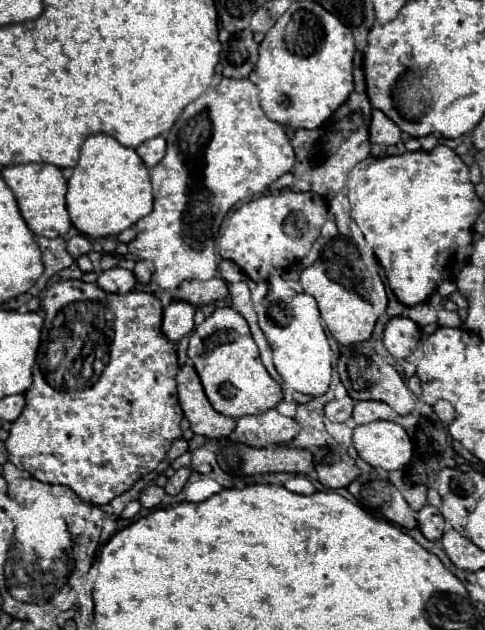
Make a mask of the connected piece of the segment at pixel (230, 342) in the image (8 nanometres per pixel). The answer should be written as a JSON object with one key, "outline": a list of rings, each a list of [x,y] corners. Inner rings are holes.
{"outline":[[[232,307],[216,309],[190,335],[188,359],[200,377],[202,389],[216,411],[228,417],[244,417],[274,409],[282,401],[282,387],[268,375],[258,359],[258,349],[252,343],[248,323]]]}

